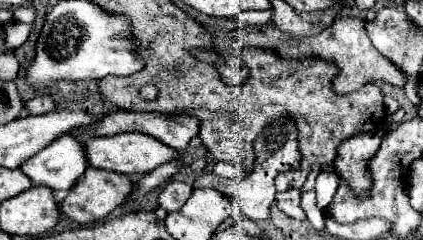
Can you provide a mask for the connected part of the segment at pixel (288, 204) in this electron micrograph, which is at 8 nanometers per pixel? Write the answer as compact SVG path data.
M287 189L283 193L277 193L277 207L287 213L293 219L303 221L305 219L305 211L299 205L301 201L301 189Z

